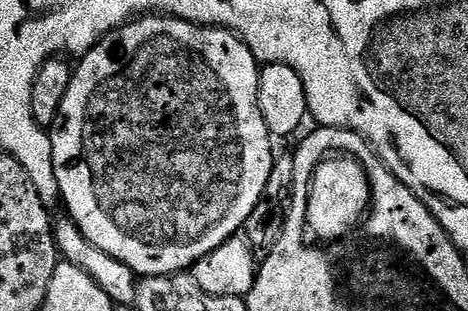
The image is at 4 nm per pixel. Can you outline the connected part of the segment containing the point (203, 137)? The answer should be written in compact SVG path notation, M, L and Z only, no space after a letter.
M139 16L127 22L126 25L121 26L120 29L113 30L111 34L103 36L87 54L81 55L79 62L82 63L79 66L75 65L73 67L74 75L68 84L68 92L64 96L64 104L60 104L58 121L55 125L49 127L48 130L50 143L52 144L52 164L54 165L54 175L58 181L61 205L66 205L66 210L70 213L71 220L78 225L79 232L83 234L81 237L85 241L96 244L96 248L100 248L100 252L108 252L108 256L120 260L120 264L128 264L128 268L132 268L134 274L142 278L159 278L165 274L172 275L189 271L195 262L199 262L201 258L208 256L213 250L223 246L229 238L235 237L245 227L248 216L252 216L256 204L260 204L260 200L264 196L266 185L268 184L268 176L272 172L276 161L276 153L274 154L273 148L270 147L272 136L264 124L264 116L258 107L258 76L260 73L258 59L252 56L252 52L233 30L219 30L217 26L196 26L192 22L185 22L179 18L169 16Z

